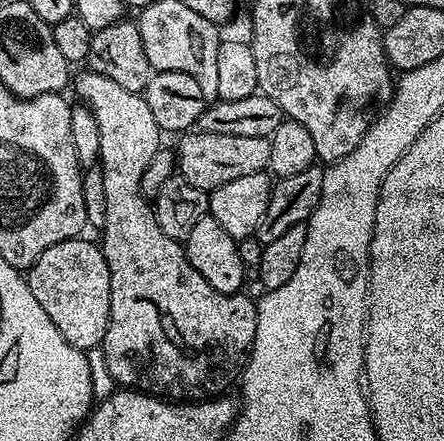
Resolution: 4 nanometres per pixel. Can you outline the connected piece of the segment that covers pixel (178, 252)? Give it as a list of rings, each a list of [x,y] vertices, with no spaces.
[[[82,71],[81,77],[76,77],[75,88],[77,84],[77,92],[80,101],[86,107],[92,109],[99,122],[99,146],[101,147],[101,158],[99,167],[103,175],[103,186],[105,187],[105,201],[107,202],[107,222],[103,231],[100,233],[99,243],[102,254],[107,258],[107,266],[111,274],[111,310],[109,311],[109,325],[107,326],[107,334],[105,341],[99,347],[103,350],[103,354],[107,358],[107,370],[109,377],[113,379],[114,385],[120,386],[125,390],[136,390],[138,392],[147,392],[151,396],[160,396],[170,402],[208,402],[222,394],[230,391],[229,387],[234,387],[235,381],[240,377],[245,361],[249,355],[249,351],[253,348],[255,342],[255,322],[257,321],[257,305],[254,297],[245,296],[241,292],[232,292],[231,294],[223,294],[219,290],[215,290],[215,286],[207,283],[207,278],[203,278],[203,274],[199,274],[199,270],[195,270],[195,266],[191,266],[191,262],[185,256],[185,249],[182,241],[167,238],[167,234],[163,234],[163,230],[159,228],[157,221],[157,213],[154,205],[147,199],[143,185],[145,183],[145,173],[153,164],[155,154],[163,146],[163,133],[160,126],[155,122],[154,116],[151,114],[151,106],[147,106],[144,95],[140,92],[132,92],[126,90],[124,86],[118,86],[112,78],[103,78],[103,74],[98,72]]]

